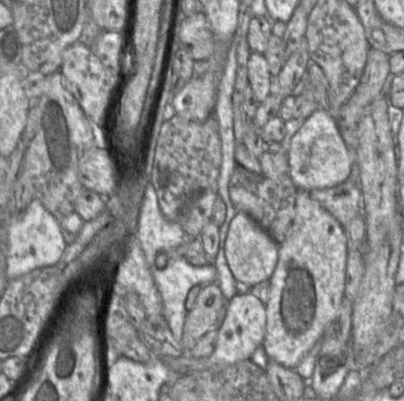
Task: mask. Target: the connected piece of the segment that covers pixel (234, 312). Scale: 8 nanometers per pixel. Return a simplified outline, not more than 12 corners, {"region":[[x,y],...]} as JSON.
{"region":[[243,288],[226,304],[211,355],[159,357],[181,376],[250,359],[266,307]]}

